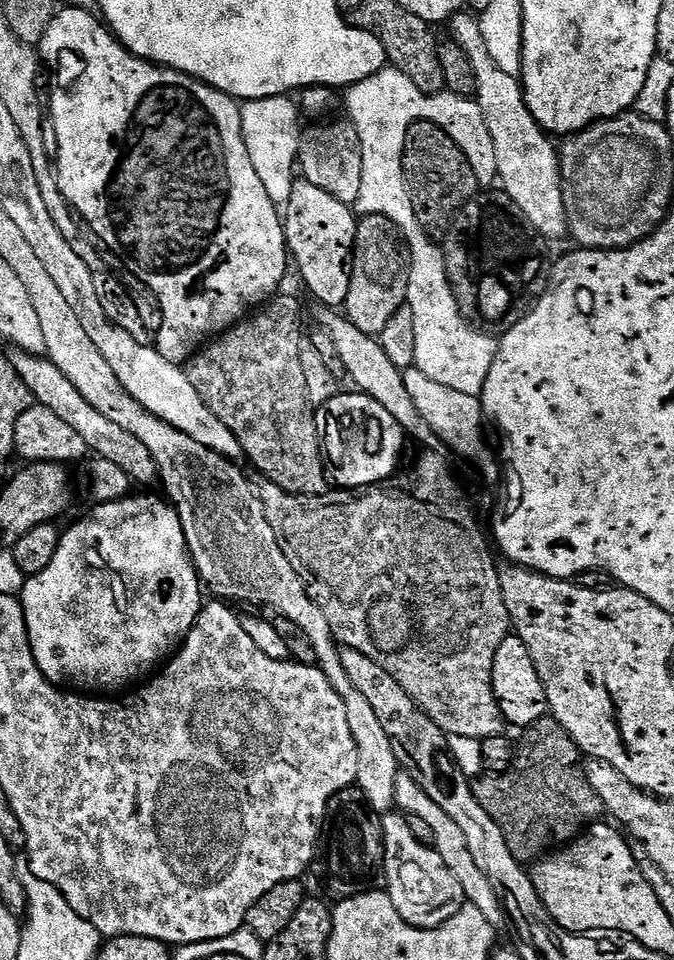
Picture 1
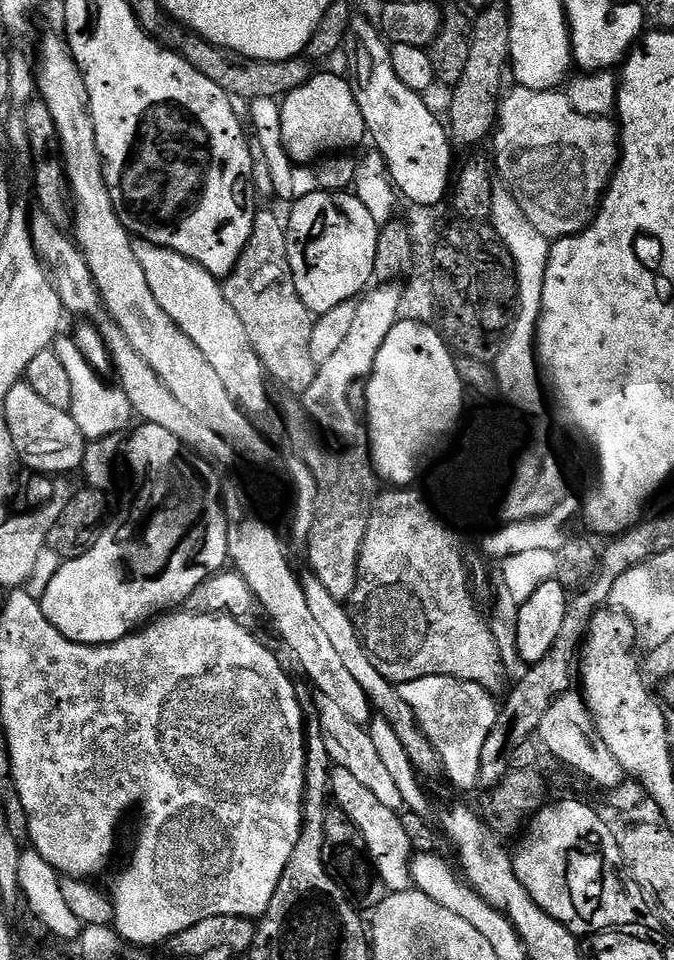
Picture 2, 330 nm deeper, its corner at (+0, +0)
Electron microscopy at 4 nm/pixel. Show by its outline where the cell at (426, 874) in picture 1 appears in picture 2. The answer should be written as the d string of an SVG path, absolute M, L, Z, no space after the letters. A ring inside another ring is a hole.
M333 767L330 773L330 796L335 807L340 808L354 822L354 826L362 834L364 844L368 848L368 856L376 868L376 873L382 878L389 893L406 892L413 887L412 858L413 850L410 838L406 838L406 830L402 830L401 813L390 810L350 774L350 770Z

